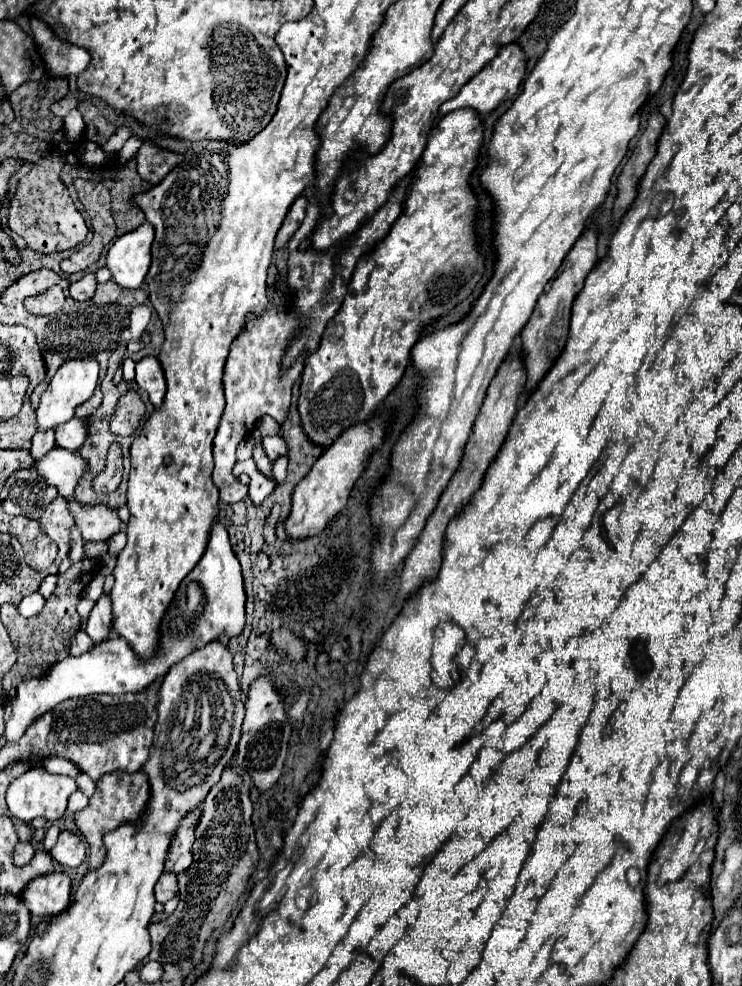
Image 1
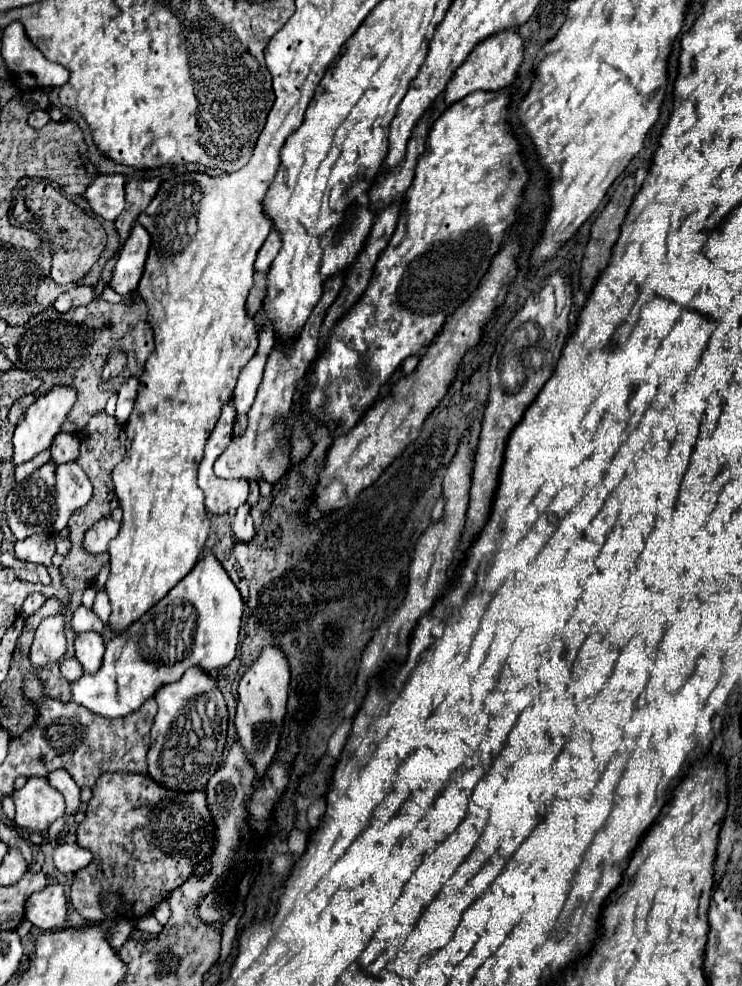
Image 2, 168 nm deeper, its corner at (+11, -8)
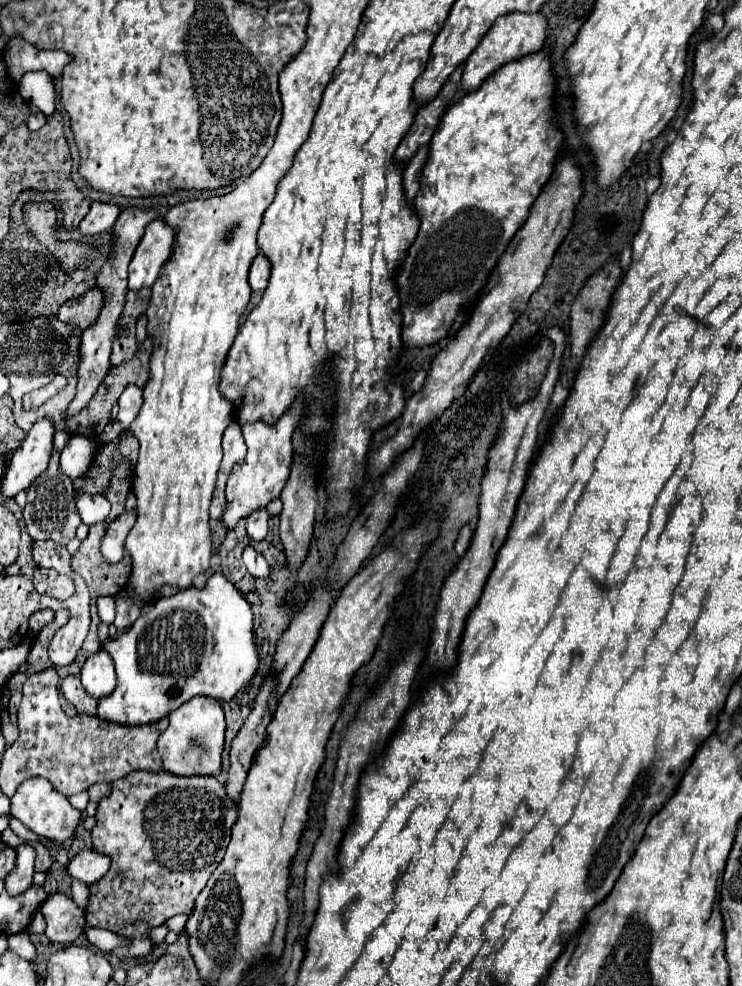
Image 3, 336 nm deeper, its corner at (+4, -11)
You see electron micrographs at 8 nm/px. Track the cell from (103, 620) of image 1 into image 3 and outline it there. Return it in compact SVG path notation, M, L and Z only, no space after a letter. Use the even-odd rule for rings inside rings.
M105 649L91 653L81 669L81 683L95 699L109 695L115 689L115 667L113 659Z

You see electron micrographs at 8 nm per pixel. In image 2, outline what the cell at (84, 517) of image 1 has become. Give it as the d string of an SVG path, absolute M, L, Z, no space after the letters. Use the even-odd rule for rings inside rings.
M104 518L96 522L84 536L84 548L90 554L104 554L108 550L108 542L118 534L120 522L112 518Z

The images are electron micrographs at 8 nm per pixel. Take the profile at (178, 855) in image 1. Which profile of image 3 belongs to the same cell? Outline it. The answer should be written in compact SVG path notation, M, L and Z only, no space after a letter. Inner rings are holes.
M135 771L135 773L129 773L125 775L123 779L117 779L115 783L111 783L111 793L107 797L103 797L99 803L97 803L97 825L93 827L91 831L91 839L93 839L93 849L97 853L105 853L111 857L111 869L105 873L105 877L101 877L99 881L91 883L89 885L89 903L87 903L87 909L85 909L85 917L89 921L91 927L101 927L101 929L109 929L113 933L119 933L119 935L125 935L125 937L131 937L133 939L133 945L129 947L119 947L119 949L113 949L113 953L121 959L127 959L127 957L139 957L139 955L147 955L151 951L151 941L147 939L147 931L151 927L157 927L157 925L163 925L169 917L177 915L177 913L185 913L189 915L191 909L193 909L193 903L197 899L197 895L203 891L209 875L217 869L217 865L221 863L225 851L227 851L227 845L231 841L231 829L237 821L237 807L235 803L231 803L231 799L227 799L225 791L223 791L223 783L219 783L215 777L175 777L175 775L167 775L165 771L159 771L159 773L147 773L147 771Z

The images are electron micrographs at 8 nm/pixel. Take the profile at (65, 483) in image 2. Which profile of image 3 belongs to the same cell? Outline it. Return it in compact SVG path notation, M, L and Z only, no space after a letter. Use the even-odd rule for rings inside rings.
M77 491L75 493L75 505L77 505L77 511L81 515L81 521L85 525L93 525L97 521L103 521L107 515L109 515L109 501L103 497L103 495L91 495L91 493L85 493L85 491Z

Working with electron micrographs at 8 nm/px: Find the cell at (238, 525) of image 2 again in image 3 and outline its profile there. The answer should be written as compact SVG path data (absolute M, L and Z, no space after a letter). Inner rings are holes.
M247 545L243 549L243 563L247 567L247 571L253 575L253 577L267 577L269 575L269 563L267 559L263 557L263 553L259 553L255 547Z

